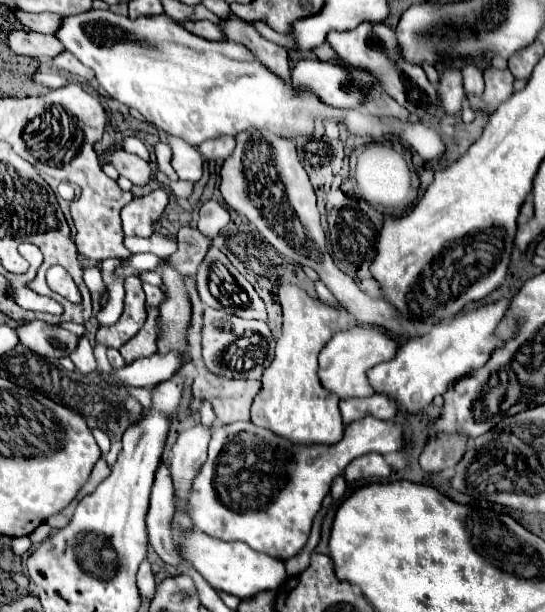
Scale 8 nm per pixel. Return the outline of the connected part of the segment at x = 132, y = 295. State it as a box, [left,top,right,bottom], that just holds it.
[95,277,145,349]

